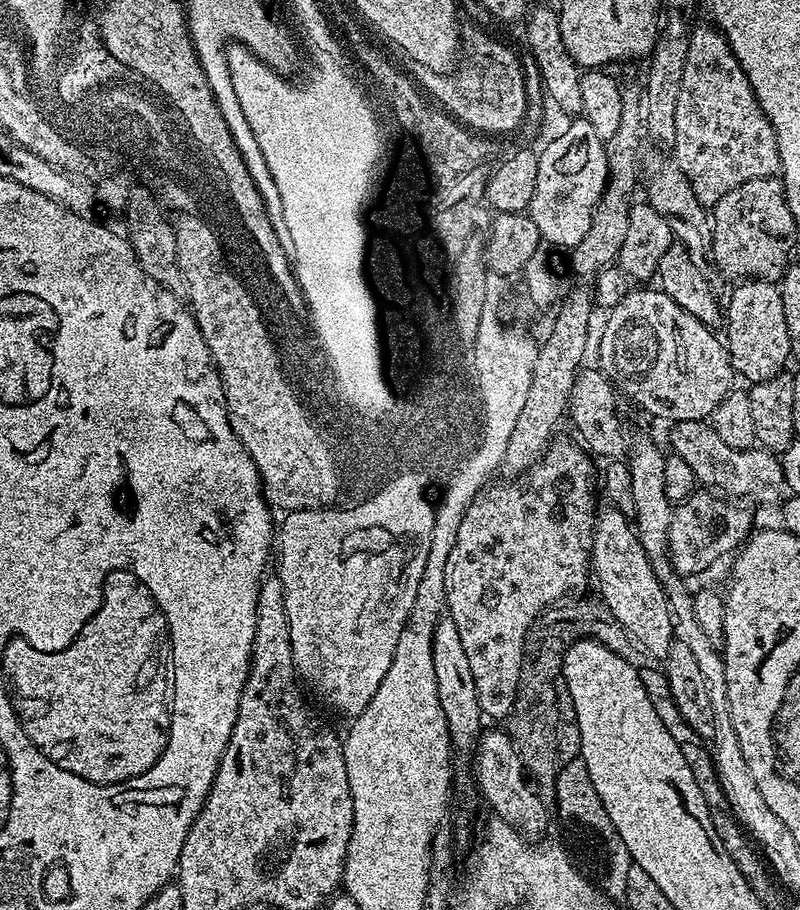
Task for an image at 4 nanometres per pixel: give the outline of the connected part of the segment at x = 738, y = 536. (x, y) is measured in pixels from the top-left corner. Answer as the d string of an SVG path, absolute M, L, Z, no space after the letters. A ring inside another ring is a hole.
M697 490L672 509L668 531L668 554L673 572L691 578L719 562L723 556L731 557L753 531L752 516L739 503L721 498L712 490Z

